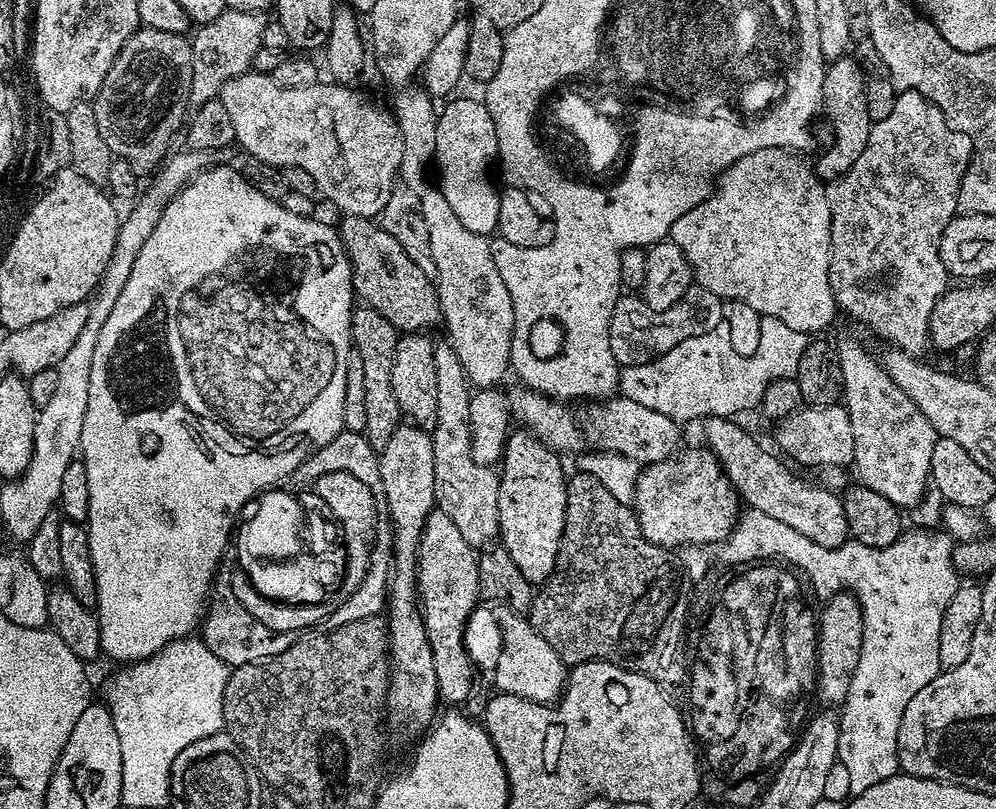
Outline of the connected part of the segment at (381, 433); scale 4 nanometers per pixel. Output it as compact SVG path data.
M356 306L352 309L352 342L362 357L366 389L366 426L363 433L368 437L370 446L381 449L390 442L390 434L402 423L398 401L394 399L394 386L390 386L390 369L394 366L394 350L398 333L396 327L378 310L367 306Z

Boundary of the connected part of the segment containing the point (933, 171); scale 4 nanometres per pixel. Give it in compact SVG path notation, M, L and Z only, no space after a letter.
M901 92L896 97L894 110L890 110L890 115L873 123L870 138L866 142L866 150L862 150L862 154L858 154L858 162L854 162L854 166L850 166L850 170L846 170L846 174L842 174L837 180L827 181L824 189L830 206L830 234L832 235L832 257L828 267L828 277L836 303L843 311L845 308L854 319L869 324L874 331L881 332L886 339L892 340L888 342L905 352L920 354L924 347L926 349L929 347L930 316L934 314L936 303L944 297L944 293L950 287L950 277L940 257L940 239L953 216L957 215L956 203L958 202L960 180L966 174L971 160L972 140L965 132L959 132L953 128L945 118L944 112L938 110L938 106L922 94Z

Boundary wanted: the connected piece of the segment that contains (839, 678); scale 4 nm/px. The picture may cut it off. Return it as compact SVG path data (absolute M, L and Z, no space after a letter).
M845 590L827 601L824 613L818 616L818 639L816 641L815 695L829 700L836 706L843 705L850 694L850 682L854 682L854 670L858 670L858 658L862 654L864 619L862 609L851 592Z

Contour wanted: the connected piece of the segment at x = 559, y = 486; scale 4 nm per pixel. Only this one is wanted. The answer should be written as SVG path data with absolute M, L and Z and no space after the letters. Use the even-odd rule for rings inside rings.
M527 430L513 431L504 443L504 469L501 467L498 472L498 540L510 558L514 558L518 570L522 570L522 578L534 586L550 578L558 558L558 546L562 542L568 482L560 460L557 453Z

